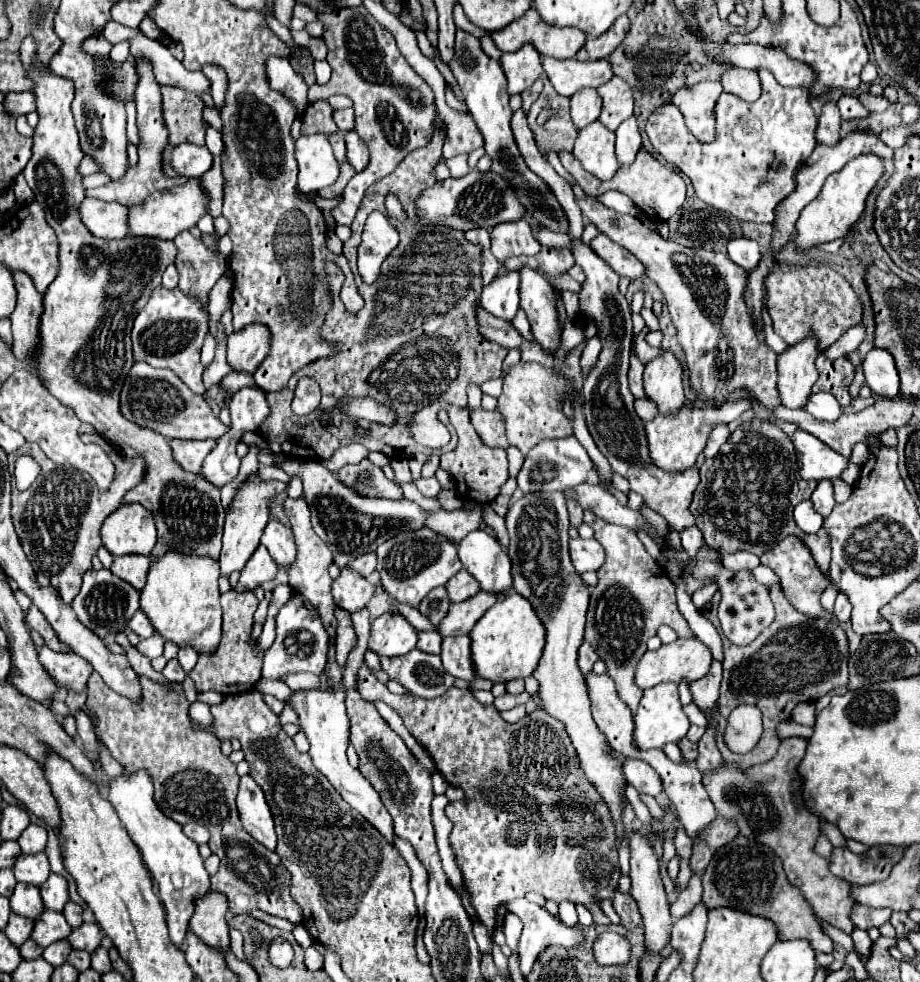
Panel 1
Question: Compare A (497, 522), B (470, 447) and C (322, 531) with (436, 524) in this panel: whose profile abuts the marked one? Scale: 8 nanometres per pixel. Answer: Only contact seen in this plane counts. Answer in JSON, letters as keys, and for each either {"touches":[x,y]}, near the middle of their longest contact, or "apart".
{"A":{"touches":[482,515]},"B":{"touches":[475,501]},"C":{"touches":[426,518]}}

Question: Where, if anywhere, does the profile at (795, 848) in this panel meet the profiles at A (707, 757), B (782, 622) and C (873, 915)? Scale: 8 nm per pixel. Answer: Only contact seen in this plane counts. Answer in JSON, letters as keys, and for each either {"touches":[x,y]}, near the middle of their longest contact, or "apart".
{"A":{"touches":[714,768]},"B":{"touches":[757,763]},"C":{"touches":[850,916]}}

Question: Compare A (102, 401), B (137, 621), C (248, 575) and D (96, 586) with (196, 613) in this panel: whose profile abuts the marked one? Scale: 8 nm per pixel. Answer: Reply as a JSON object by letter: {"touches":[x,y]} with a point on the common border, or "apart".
{"A":{"touches":[185,552]},"B":{"touches":[149,620]},"C":"apart","D":{"touches":[139,599]}}

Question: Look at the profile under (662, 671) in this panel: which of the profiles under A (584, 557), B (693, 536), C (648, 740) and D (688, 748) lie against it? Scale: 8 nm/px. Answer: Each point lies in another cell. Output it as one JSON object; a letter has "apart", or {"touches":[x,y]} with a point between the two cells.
{"A":"apart","B":"apart","C":{"touches":[659,683]},"D":"apart"}

